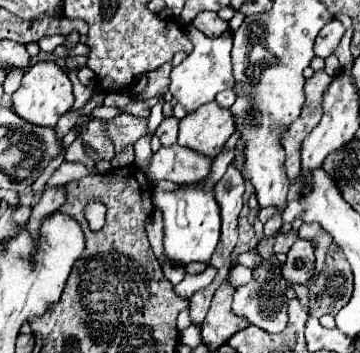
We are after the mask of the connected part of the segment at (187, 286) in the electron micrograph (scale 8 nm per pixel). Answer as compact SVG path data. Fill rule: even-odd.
M208 267L204 272L196 275L185 275L181 283L175 285L175 291L183 297L191 297L195 291L206 287L213 281L212 267Z

